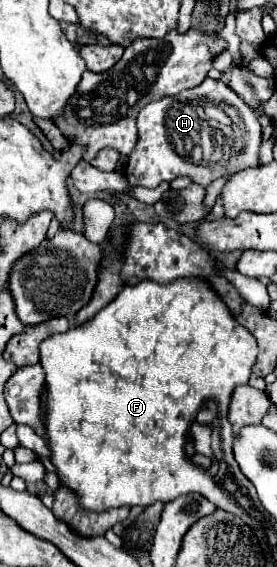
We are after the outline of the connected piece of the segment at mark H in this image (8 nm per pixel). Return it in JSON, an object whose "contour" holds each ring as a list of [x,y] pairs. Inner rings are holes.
{"contour":[[[207,78],[197,88],[147,104],[139,112],[137,128],[139,128],[139,140],[135,150],[129,154],[129,164],[125,170],[125,178],[129,180],[131,186],[155,188],[163,180],[171,182],[177,176],[191,176],[197,184],[209,186],[215,178],[221,176],[221,172],[231,174],[231,172],[239,172],[259,164],[257,158],[259,158],[259,146],[261,146],[261,126],[257,122],[257,116],[243,98],[239,98],[233,90],[229,90],[229,84],[223,80]],[[203,136],[205,140],[211,140],[209,156],[207,156],[207,144],[203,144]]]}

